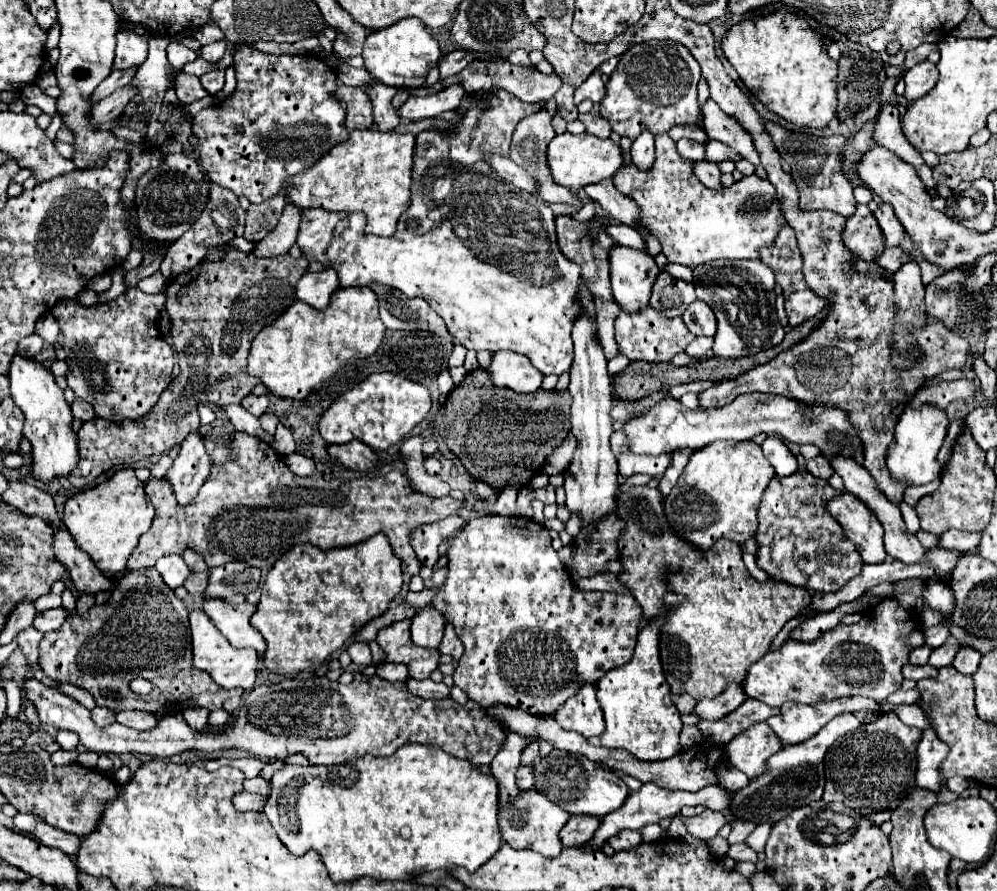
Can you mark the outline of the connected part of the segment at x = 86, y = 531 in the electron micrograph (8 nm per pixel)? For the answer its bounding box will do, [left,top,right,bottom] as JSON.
[63,467,155,573]

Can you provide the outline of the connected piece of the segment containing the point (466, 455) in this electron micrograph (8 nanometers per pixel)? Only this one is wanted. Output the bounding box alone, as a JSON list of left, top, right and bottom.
[433,369,571,489]

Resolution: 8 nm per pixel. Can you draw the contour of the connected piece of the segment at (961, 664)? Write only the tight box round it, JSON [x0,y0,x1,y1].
[953,647,981,675]

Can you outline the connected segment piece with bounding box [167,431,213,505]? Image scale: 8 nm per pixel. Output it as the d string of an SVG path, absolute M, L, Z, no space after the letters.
M189 433L189 437L181 443L179 457L173 461L173 467L167 473L167 479L173 485L175 497L181 505L187 505L195 499L197 491L209 477L211 465L213 463L209 461L201 433Z

